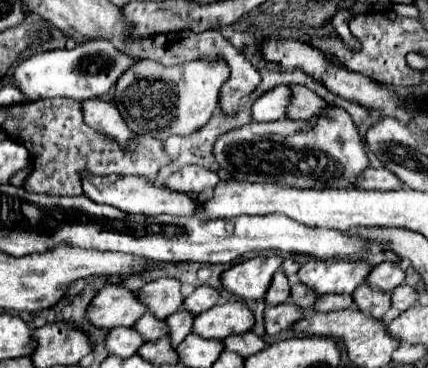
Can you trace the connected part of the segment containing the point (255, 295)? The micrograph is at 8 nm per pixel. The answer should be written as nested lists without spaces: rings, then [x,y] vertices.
[[[277,255],[241,261],[221,273],[221,285],[243,301],[259,301],[265,297],[271,277],[279,269],[281,261],[283,259]]]

